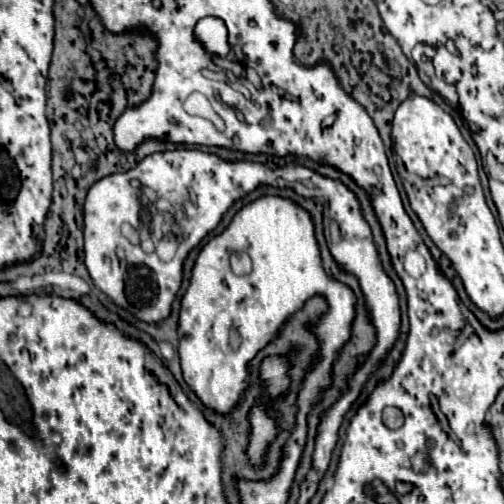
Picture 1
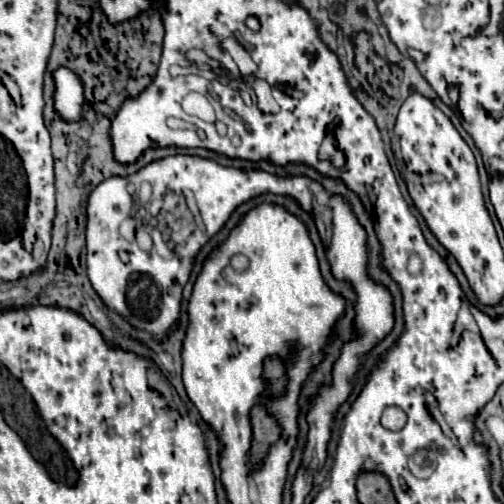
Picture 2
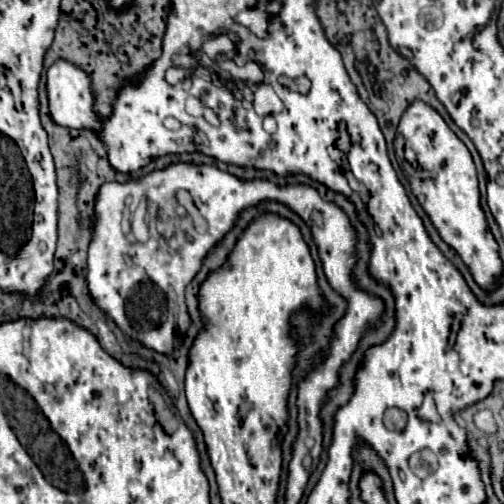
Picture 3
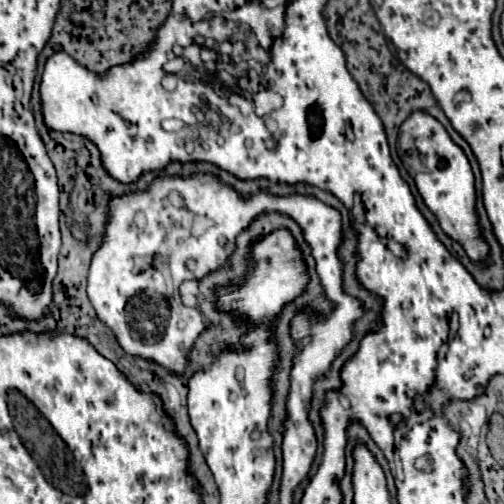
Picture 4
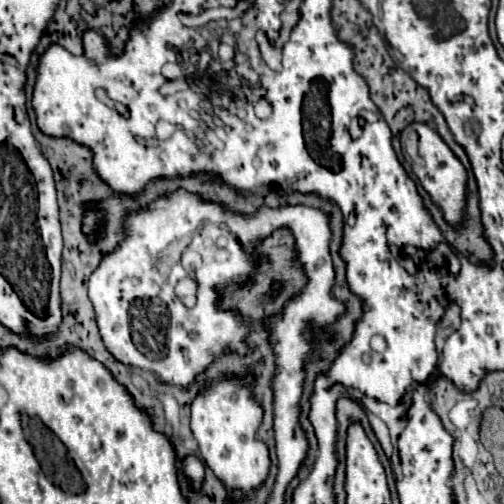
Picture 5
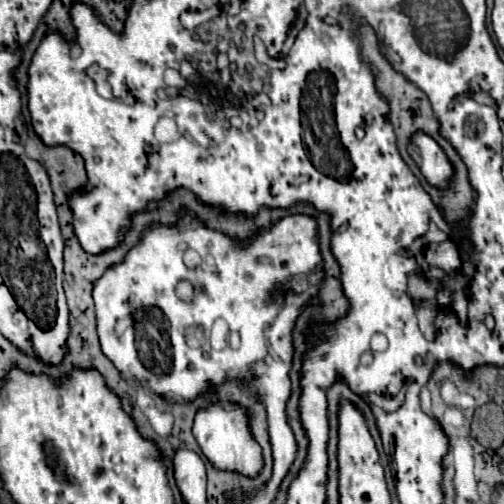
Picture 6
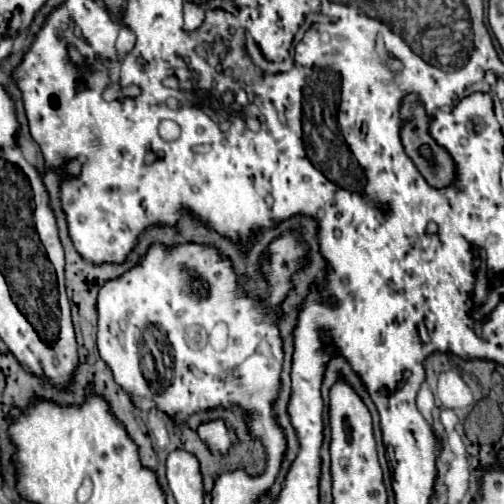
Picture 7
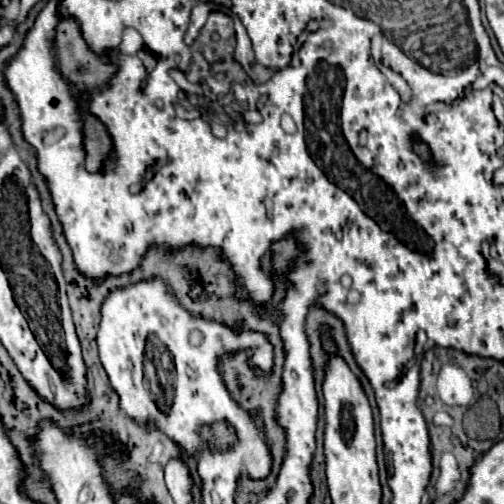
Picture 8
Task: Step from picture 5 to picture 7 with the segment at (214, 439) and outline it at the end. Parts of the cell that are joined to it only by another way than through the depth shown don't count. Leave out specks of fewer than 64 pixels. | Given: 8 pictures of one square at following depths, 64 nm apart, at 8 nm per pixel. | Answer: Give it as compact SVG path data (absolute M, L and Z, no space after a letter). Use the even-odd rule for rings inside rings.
M208 422L208 424L198 428L198 434L200 434L202 440L206 440L206 444L212 450L218 450L218 452L228 450L230 444L232 444L228 428L224 426L224 422Z

